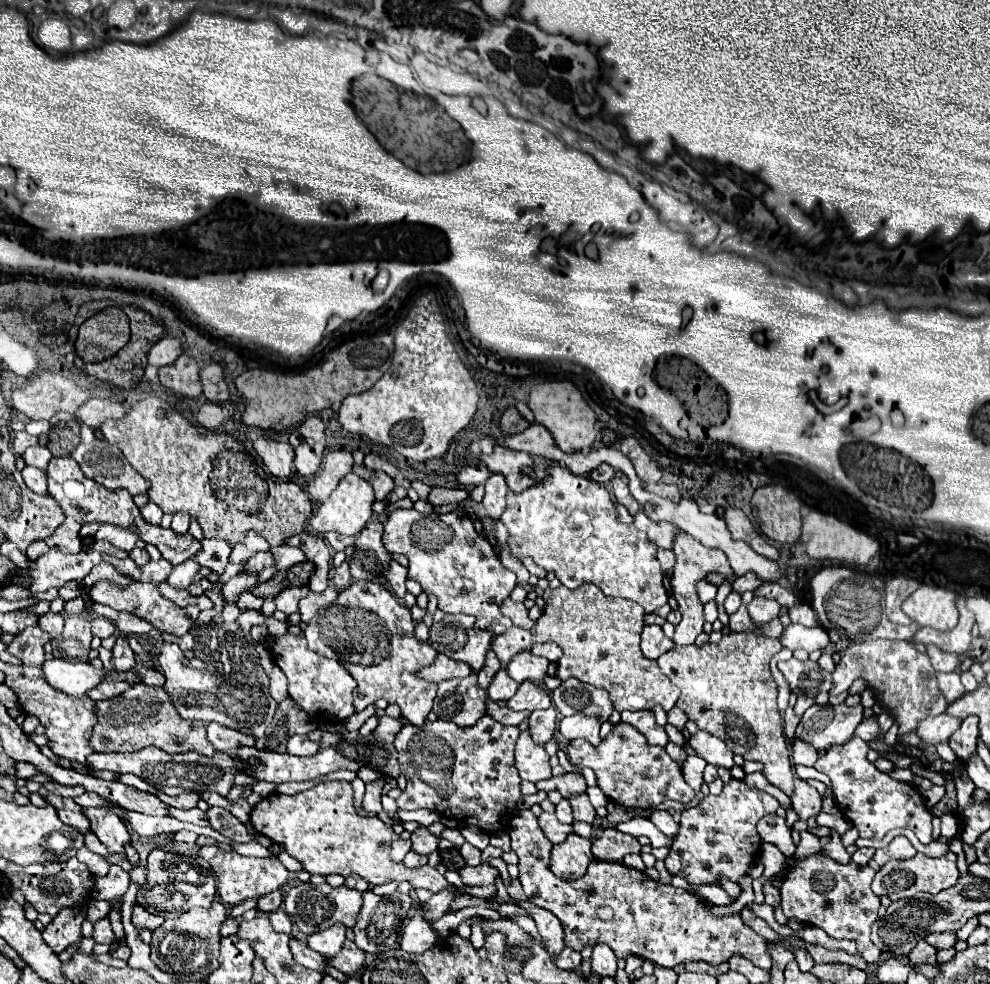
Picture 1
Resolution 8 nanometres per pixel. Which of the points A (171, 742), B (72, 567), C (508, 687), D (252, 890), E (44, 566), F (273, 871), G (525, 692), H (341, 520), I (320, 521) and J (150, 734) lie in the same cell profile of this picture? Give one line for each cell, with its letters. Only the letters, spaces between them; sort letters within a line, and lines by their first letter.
A J
B E
C
D F
G
H I

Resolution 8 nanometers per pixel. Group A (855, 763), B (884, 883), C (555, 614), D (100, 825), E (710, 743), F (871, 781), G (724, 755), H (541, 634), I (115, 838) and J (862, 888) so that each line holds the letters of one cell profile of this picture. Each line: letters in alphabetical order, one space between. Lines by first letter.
A F
B
C H
D I
E G
J

